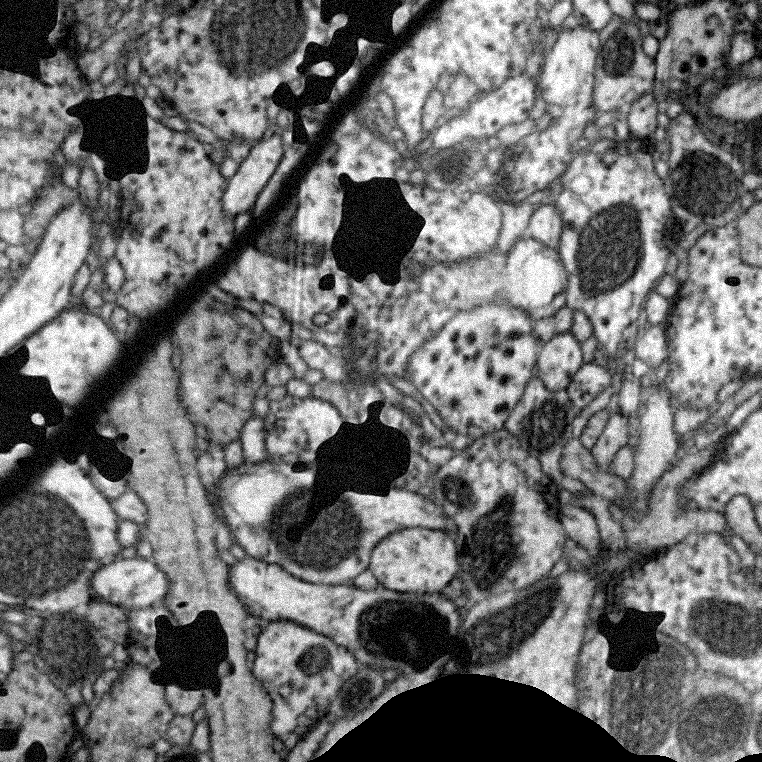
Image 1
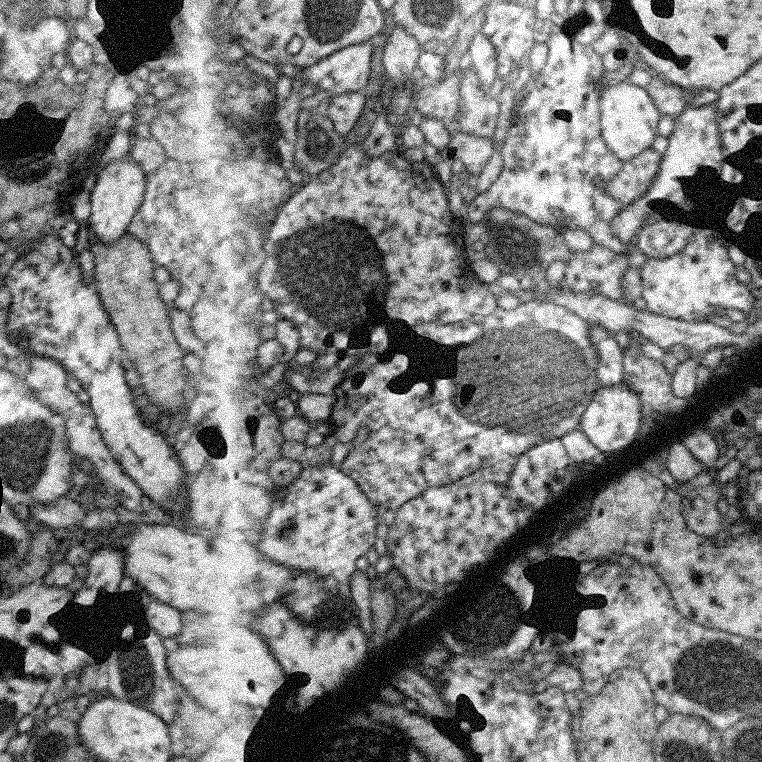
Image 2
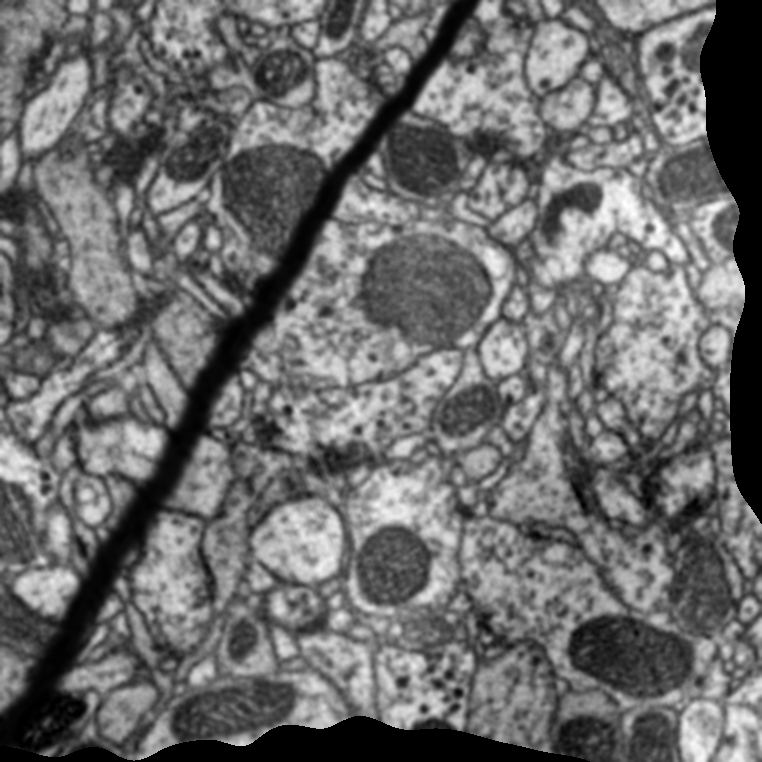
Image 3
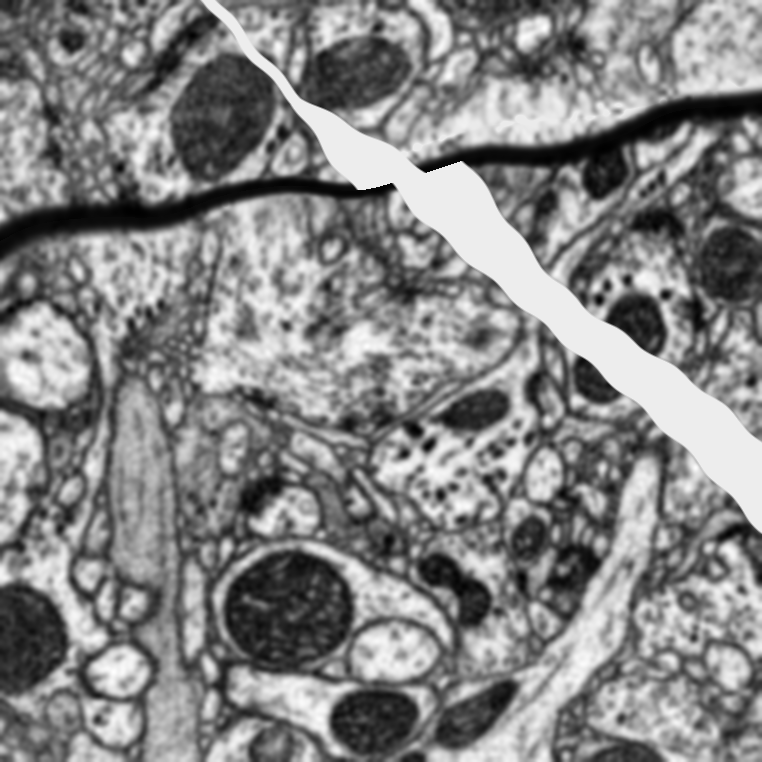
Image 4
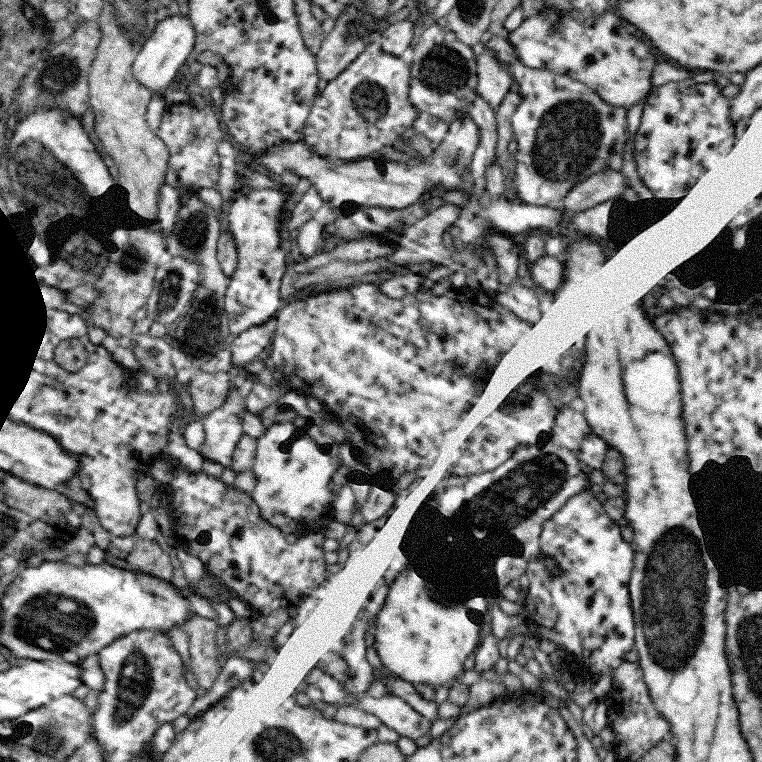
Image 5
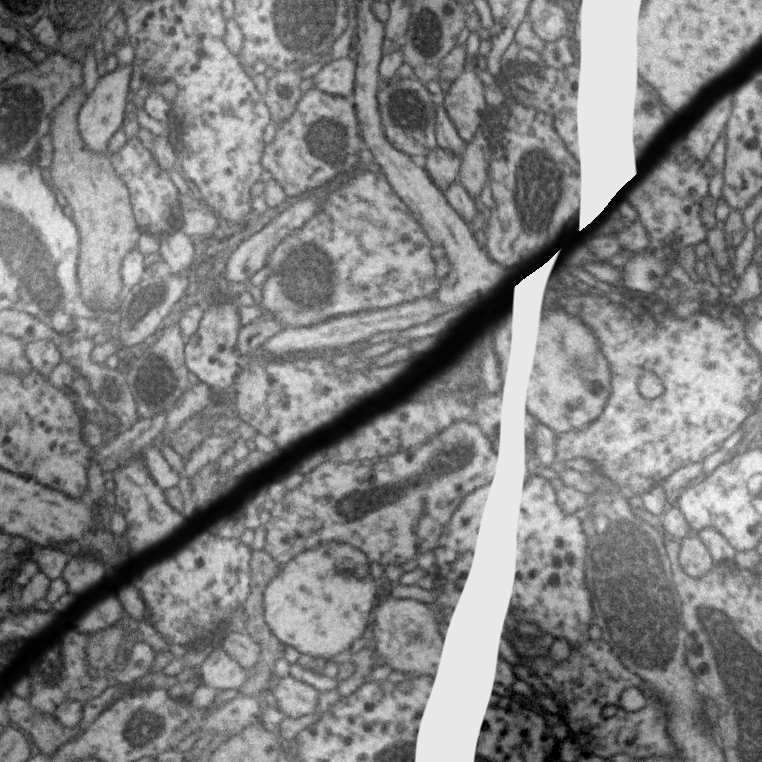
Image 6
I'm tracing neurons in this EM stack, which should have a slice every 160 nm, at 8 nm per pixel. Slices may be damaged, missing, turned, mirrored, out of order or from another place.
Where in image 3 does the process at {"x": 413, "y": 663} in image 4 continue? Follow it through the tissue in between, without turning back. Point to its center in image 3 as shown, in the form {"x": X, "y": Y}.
{"x": 302, "y": 543}

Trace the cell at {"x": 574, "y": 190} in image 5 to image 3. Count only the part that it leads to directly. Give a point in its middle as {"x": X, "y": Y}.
{"x": 565, "y": 111}

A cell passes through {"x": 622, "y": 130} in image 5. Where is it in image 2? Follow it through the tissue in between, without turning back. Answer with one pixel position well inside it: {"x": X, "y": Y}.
{"x": 554, "y": 165}

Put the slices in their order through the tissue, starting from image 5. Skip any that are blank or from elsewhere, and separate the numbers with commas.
5, 6, 2, 3, 1, 4

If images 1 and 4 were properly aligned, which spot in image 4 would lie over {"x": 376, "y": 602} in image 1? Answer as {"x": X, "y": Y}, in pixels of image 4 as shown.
{"x": 343, "y": 688}

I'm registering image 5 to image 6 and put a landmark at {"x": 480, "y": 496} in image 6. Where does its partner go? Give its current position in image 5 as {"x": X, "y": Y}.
{"x": 563, "y": 512}

